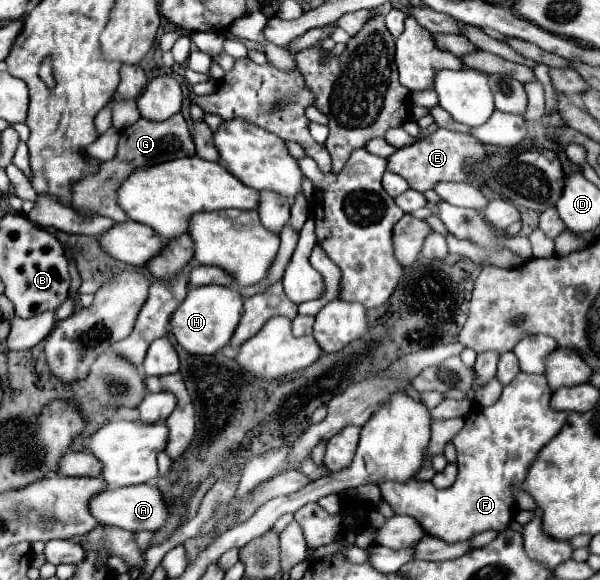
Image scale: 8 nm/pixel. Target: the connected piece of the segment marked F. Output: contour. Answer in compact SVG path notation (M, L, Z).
M518 373L518 377L514 377L514 381L510 381L510 385L504 387L500 399L490 407L476 407L466 417L462 431L454 437L452 443L458 451L458 479L452 487L436 489L436 487L432 487L430 481L416 481L416 479L406 481L406 483L384 481L384 483L378 483L382 499L392 507L394 513L414 517L422 525L424 533L438 537L442 541L448 541L448 543L468 541L470 537L484 533L488 529L504 531L508 527L508 523L512 521L512 517L516 515L516 501L510 493L510 485L518 485L518 487L522 485L526 471L534 463L538 451L554 435L558 435L558 431L566 423L568 413L554 411L550 407L550 397L552 397L552 389L544 375Z

